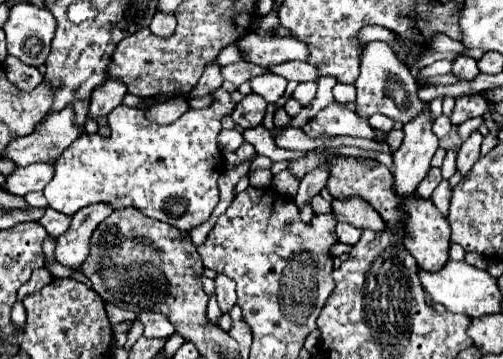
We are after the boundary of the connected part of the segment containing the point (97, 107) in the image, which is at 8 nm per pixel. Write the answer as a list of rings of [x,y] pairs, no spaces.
[[[107,80],[105,84],[97,86],[91,94],[91,108],[89,108],[89,118],[99,118],[107,116],[115,106],[121,104],[123,96],[127,94],[125,84],[119,84],[117,80]]]

